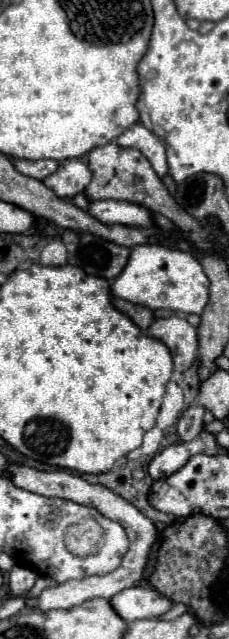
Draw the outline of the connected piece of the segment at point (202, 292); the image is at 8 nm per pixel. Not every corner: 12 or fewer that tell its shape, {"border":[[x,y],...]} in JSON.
{"border":[[132,247],[112,295],[202,315],[210,281],[190,253]]}

